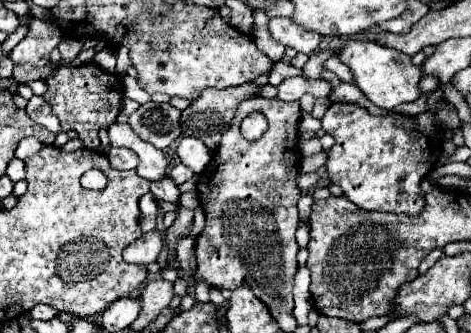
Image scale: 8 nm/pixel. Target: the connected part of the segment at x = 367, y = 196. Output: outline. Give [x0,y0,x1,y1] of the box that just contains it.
[322,89,442,215]

